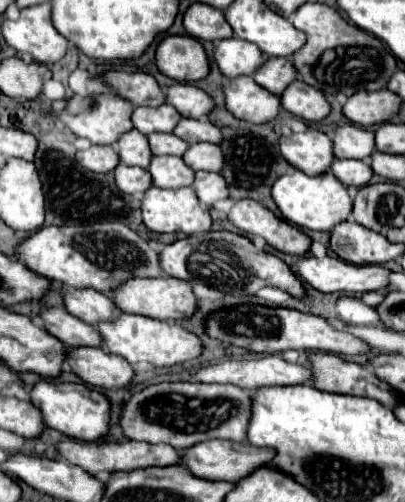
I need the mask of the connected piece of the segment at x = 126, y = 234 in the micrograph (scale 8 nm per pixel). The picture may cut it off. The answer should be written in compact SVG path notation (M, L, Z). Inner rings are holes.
M96 222L92 226L46 226L20 240L16 258L24 266L48 280L58 280L72 288L94 288L98 292L112 292L128 278L156 278L164 276L158 264L158 246L140 238L120 222Z

